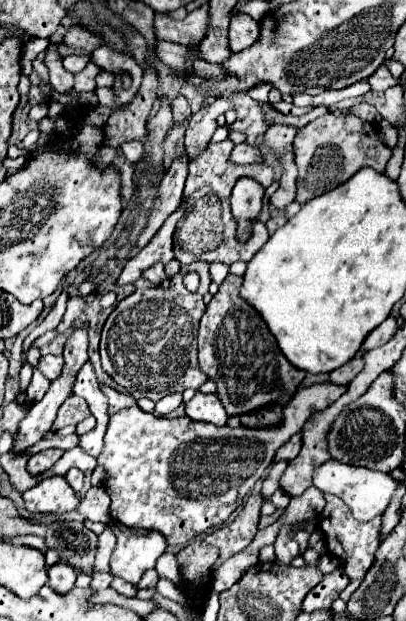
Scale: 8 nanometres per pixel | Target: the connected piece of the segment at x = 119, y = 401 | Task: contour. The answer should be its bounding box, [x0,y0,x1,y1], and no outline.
[99,384,137,416]

